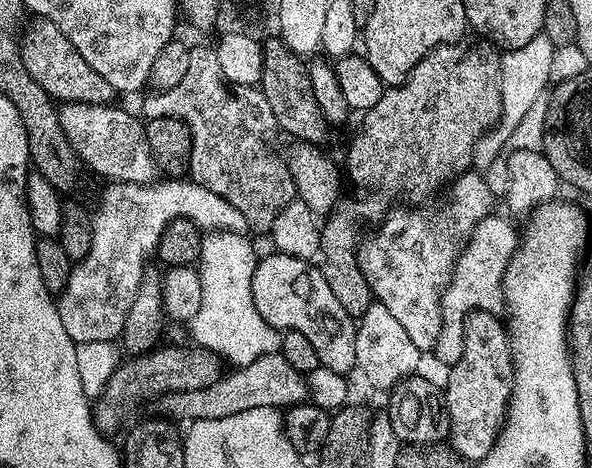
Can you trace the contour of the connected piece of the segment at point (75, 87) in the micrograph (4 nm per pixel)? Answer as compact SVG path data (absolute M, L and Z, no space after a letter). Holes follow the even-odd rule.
M34 16L24 26L23 32L19 38L21 42L21 58L23 67L31 71L31 79L47 91L54 102L57 103L83 103L84 105L109 105L115 97L115 91L99 71L95 71L75 51L71 39L55 27L46 17ZM33 20L33 22L31 22Z

